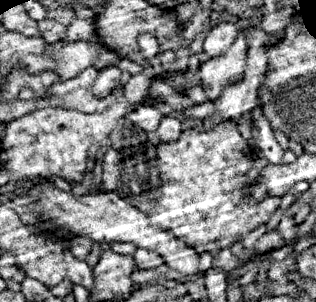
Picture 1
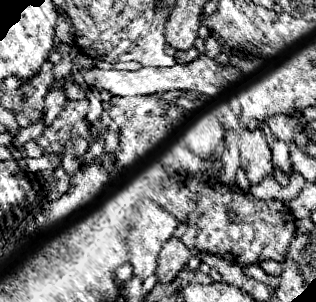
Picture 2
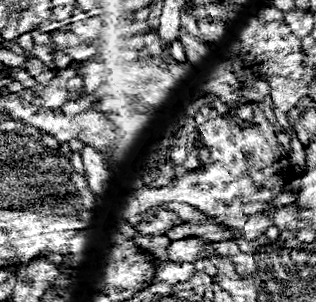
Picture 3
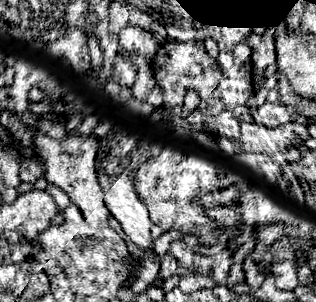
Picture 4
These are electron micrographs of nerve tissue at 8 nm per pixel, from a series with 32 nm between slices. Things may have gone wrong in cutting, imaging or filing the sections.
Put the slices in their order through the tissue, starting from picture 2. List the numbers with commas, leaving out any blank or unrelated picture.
2, 4, 3, 1

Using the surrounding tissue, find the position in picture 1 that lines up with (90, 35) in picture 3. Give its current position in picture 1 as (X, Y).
(304, 261)

